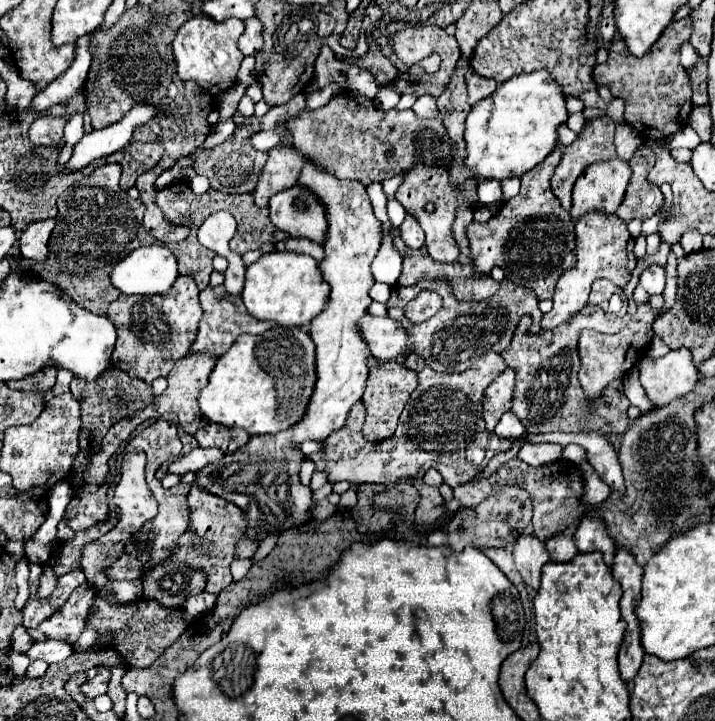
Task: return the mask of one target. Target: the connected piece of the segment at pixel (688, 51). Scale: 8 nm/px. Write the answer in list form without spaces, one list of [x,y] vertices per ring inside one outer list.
[[[686,41],[684,45],[682,45],[682,49],[680,49],[680,53],[682,53],[682,65],[688,69],[688,67],[692,67],[692,63],[696,63],[698,55],[694,49],[692,49],[692,45],[690,45],[690,41]]]

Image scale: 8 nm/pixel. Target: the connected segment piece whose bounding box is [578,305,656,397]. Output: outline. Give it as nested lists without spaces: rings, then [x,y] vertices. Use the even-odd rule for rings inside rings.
[[[650,305],[638,307],[636,315],[630,319],[630,323],[618,334],[603,334],[596,331],[583,330],[578,341],[578,353],[582,359],[582,369],[580,369],[580,385],[586,391],[588,397],[598,395],[610,381],[626,375],[638,361],[640,349],[644,349],[648,335],[652,335],[652,323],[656,315],[650,309]]]

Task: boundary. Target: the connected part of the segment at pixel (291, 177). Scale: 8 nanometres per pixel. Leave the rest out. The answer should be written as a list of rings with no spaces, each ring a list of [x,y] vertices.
[[[286,145],[272,147],[268,151],[268,161],[260,173],[258,185],[252,191],[254,203],[258,207],[266,207],[272,195],[290,189],[296,183],[302,165],[304,165],[304,155],[300,155],[298,149]]]

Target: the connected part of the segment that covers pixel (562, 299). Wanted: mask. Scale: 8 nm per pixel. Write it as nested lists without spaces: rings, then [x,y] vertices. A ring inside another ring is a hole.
[[[590,211],[576,221],[576,251],[578,263],[560,275],[554,295],[552,295],[552,311],[542,317],[542,329],[554,329],[566,323],[574,313],[578,313],[590,293],[590,285],[596,279],[608,279],[618,287],[624,287],[630,280],[631,271],[636,267],[637,258],[634,255],[634,240],[630,237],[626,223],[618,219],[614,213],[606,211]]]

